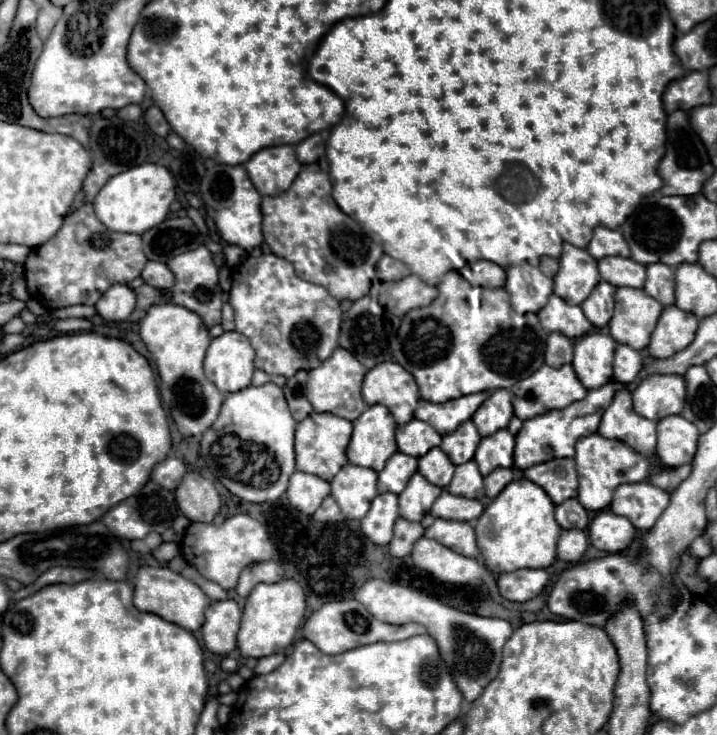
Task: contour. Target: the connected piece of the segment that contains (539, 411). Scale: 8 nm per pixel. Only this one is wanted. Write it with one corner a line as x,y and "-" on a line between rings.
543,365
539,371
535,371
531,377
521,379
519,383
515,383
515,387
511,389
511,403
515,409
515,415
521,421
527,421
535,415
543,415
547,411
553,409
563,409
569,407
571,403
583,399
587,395
587,389
579,383
575,371
571,365
563,365
559,369
553,369
549,365

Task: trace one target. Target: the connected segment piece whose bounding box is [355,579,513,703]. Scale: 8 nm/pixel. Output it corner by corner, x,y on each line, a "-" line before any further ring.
369,579
361,585
355,599
363,603
367,611
371,611
371,615
375,615
383,623
423,625
427,633
435,639
439,653
443,655
443,661
447,663
447,669
451,671
451,677
455,679
455,685
459,687
467,703
473,703
483,693
483,689
497,677
503,659
503,645
513,633
509,621
495,617
479,617
475,613
453,609
439,597
408,585
399,585
393,580

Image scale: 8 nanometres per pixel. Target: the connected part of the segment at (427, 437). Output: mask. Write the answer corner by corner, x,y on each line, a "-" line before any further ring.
413,419
407,425
397,427
397,445
399,451
411,457
423,457
431,447
441,443
441,435
425,421

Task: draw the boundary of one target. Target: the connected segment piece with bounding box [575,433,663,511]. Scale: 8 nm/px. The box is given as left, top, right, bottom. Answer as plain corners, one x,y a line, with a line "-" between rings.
599,433
581,437
575,445
575,465
577,465
577,475
579,475
579,503
587,511
603,511
611,505
613,493
619,485
623,483
637,483
643,481
651,473
659,473
663,467
655,467
647,457
635,453
631,447
627,447
621,441
615,439
605,439

